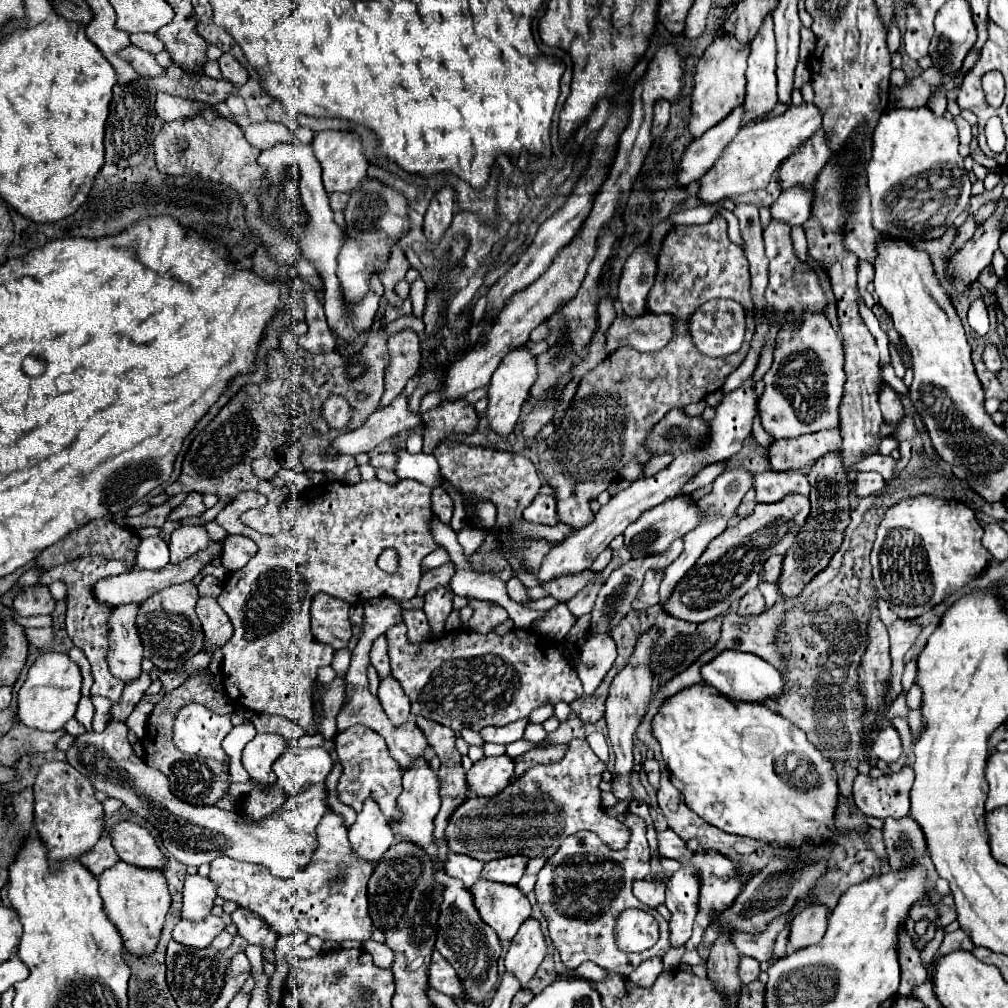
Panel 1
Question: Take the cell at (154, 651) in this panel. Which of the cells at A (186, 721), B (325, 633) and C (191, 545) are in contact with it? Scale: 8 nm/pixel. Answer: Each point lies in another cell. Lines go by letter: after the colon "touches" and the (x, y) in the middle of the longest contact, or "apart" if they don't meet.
A: apart
B: apart
C: apart

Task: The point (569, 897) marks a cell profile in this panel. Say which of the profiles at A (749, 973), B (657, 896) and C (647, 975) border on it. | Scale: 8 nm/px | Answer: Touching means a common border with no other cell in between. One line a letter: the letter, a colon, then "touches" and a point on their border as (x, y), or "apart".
A: apart
B: touches (637, 898)
C: touches (642, 962)

